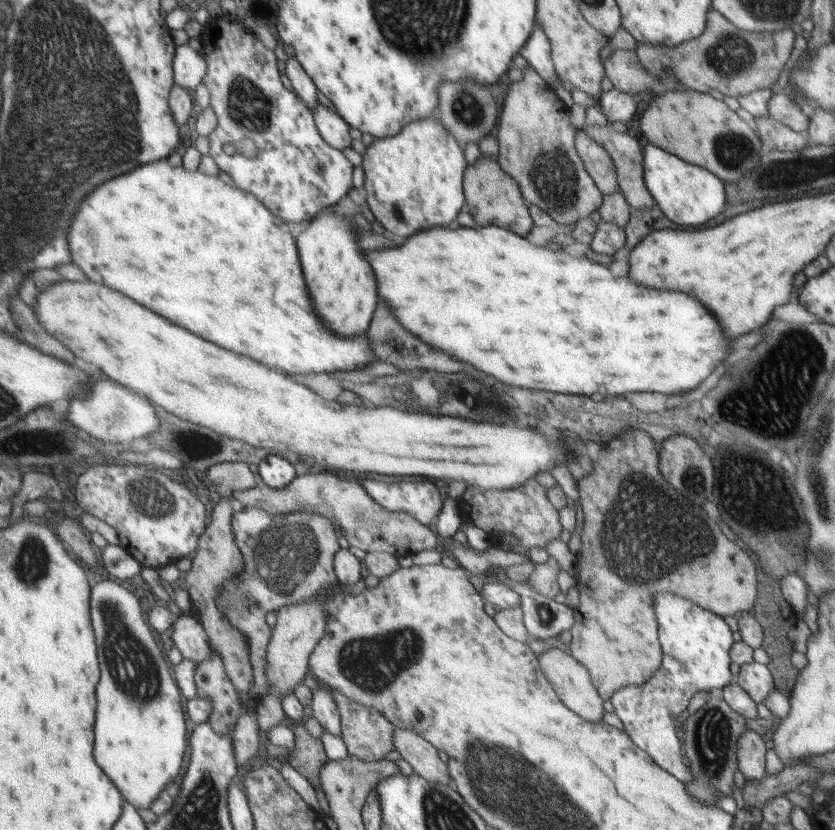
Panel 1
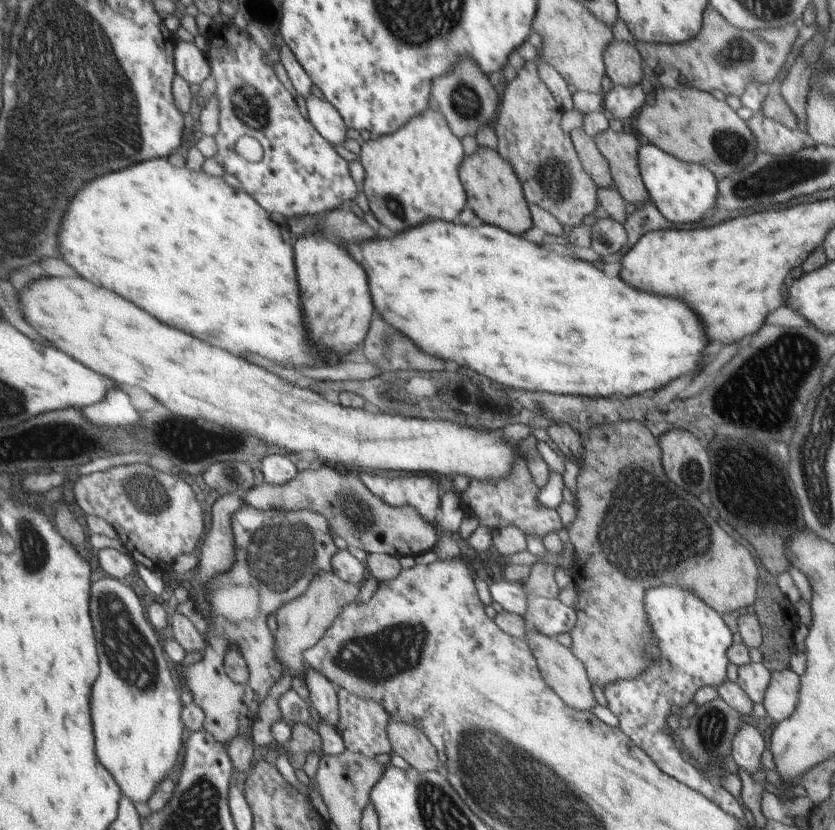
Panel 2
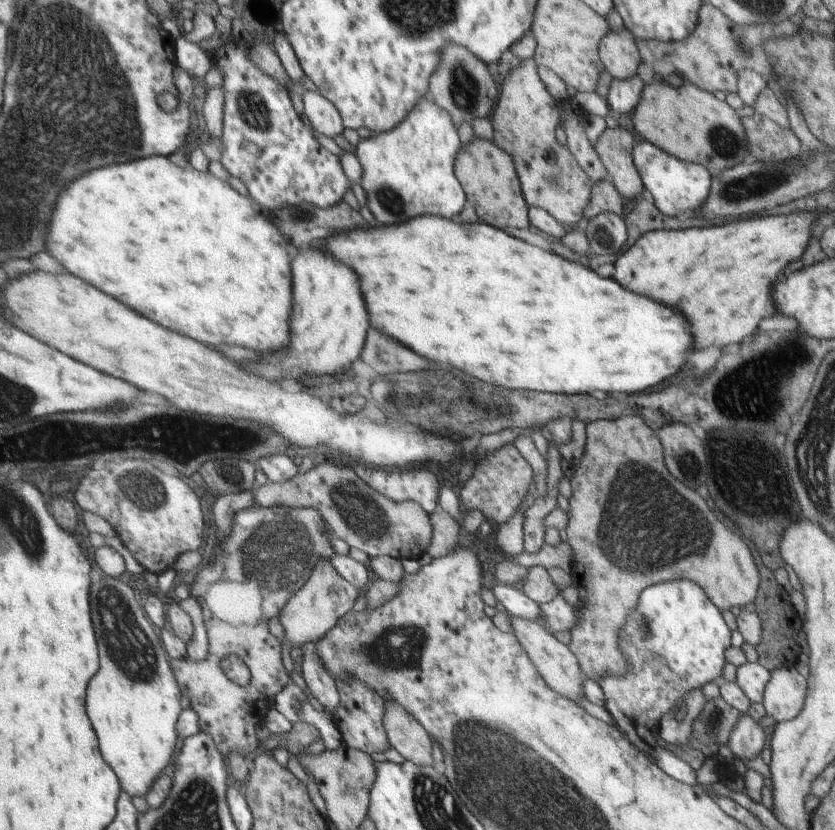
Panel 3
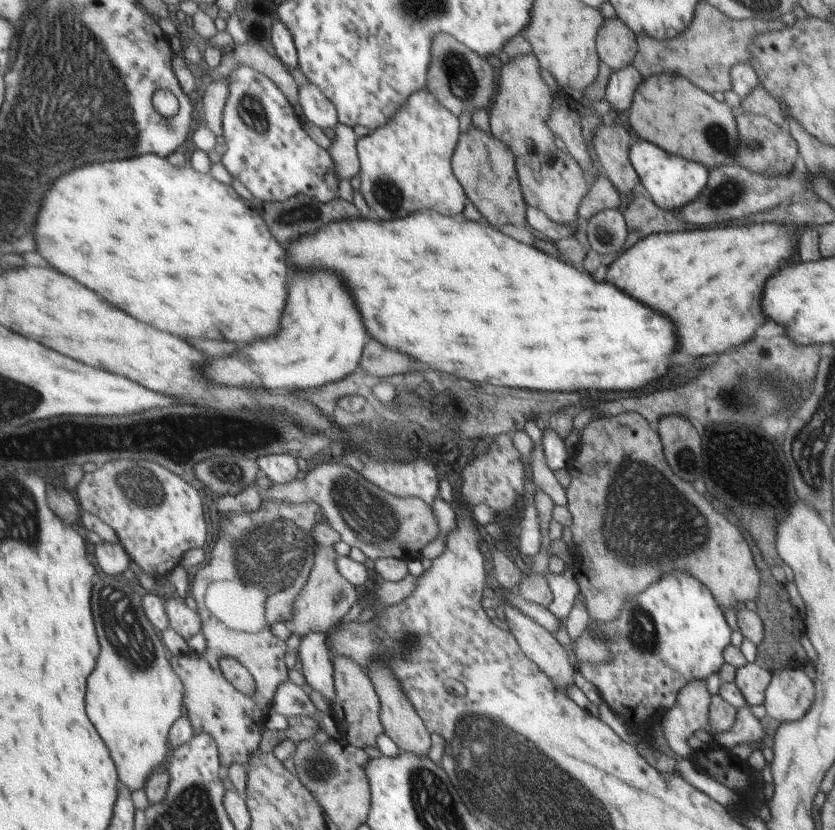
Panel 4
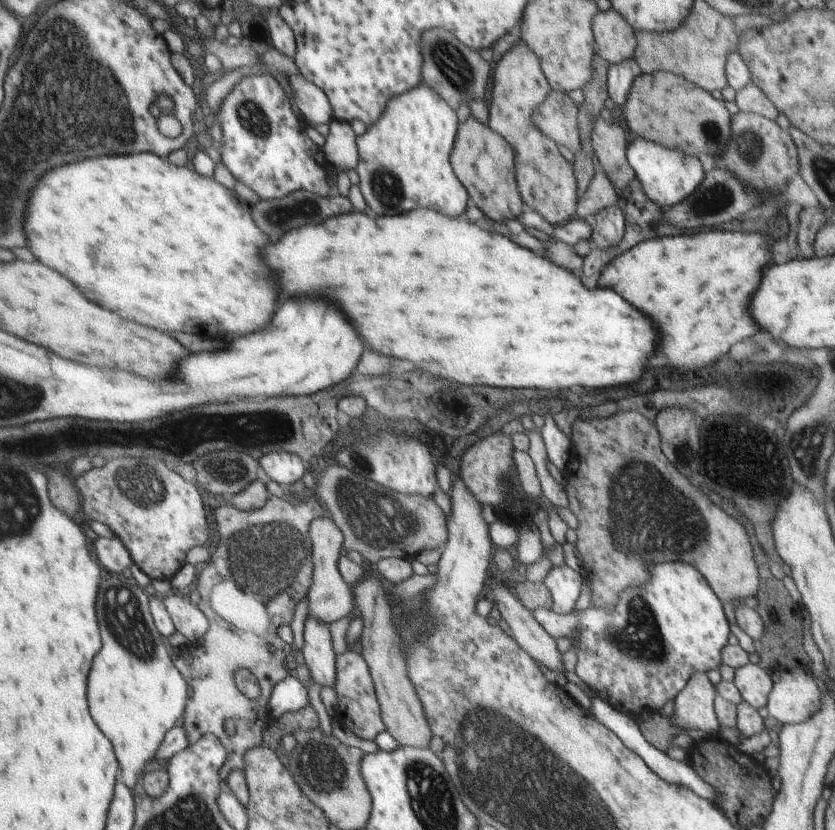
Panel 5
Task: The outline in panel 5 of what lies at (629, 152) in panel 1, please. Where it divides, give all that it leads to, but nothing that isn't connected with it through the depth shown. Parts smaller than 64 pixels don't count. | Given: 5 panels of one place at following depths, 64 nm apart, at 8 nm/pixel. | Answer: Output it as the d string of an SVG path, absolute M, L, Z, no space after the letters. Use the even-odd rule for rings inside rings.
M600 116L595 117L592 121L590 142L609 182L615 188L625 188L628 180L634 178L634 174L626 161L625 149L628 143L621 127Z

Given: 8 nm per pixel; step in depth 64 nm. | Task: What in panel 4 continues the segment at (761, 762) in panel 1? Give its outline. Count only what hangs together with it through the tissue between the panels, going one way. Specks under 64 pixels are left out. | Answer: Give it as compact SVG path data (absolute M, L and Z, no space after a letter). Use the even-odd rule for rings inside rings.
M743 706L743 708L737 709L736 712L732 728L728 732L715 737L716 743L727 751L743 743L761 743L764 737L764 730L759 720L751 714L749 706Z

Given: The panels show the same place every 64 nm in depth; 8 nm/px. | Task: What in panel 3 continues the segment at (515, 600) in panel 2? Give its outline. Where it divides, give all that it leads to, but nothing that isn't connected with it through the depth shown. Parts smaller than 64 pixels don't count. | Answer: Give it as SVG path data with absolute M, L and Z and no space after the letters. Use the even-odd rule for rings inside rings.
M499 583L490 590L498 607L509 615L531 621L541 618L541 610L537 608L537 603L527 598L519 585Z

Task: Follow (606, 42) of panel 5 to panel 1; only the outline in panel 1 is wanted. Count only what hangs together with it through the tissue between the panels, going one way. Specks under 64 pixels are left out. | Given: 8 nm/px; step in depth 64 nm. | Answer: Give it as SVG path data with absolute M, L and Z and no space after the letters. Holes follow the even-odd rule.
M615 49L605 58L605 76L613 88L634 95L651 90L651 76L638 61L635 50Z

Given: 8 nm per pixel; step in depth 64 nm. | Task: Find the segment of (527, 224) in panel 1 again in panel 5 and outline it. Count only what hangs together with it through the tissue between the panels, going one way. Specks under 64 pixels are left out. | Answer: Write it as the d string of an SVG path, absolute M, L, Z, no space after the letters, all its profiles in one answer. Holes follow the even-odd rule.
M471 114L463 122L459 122L456 129L453 150L449 156L453 174L486 219L497 222L505 218L516 220L516 216L523 212L525 206L515 176L515 153L511 145L499 133L493 132L487 124L478 121Z

